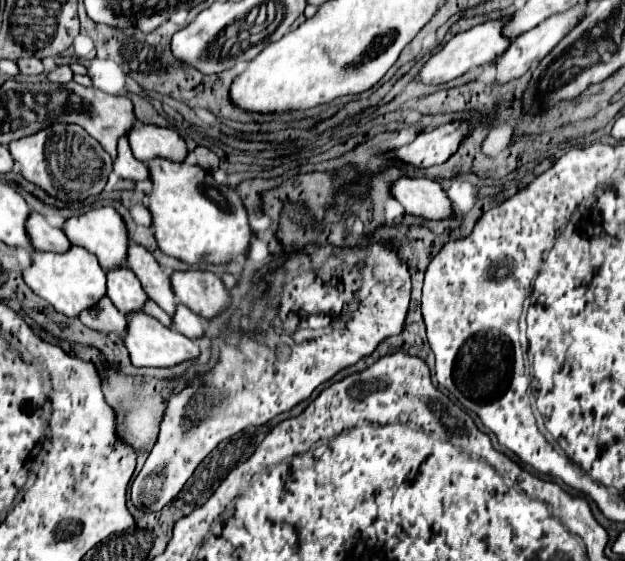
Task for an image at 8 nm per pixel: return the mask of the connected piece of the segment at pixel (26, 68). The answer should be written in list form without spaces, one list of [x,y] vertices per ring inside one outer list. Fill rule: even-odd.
[[[20,58],[16,64],[18,64],[20,72],[26,76],[38,76],[44,72],[44,66],[38,58]]]

